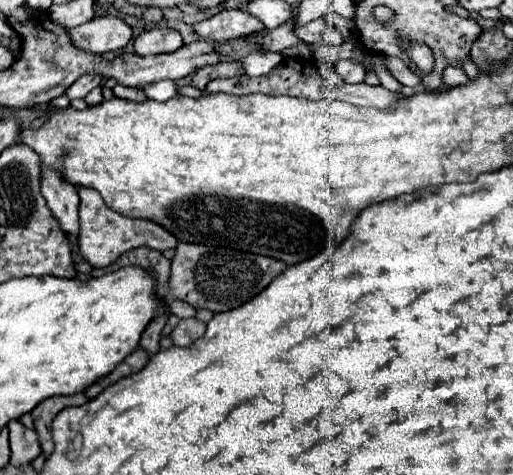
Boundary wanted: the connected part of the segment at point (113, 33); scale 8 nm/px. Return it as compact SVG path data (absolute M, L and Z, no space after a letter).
M115 16L93 18L81 26L67 30L71 42L91 54L105 54L111 50L121 50L133 38L131 28Z

